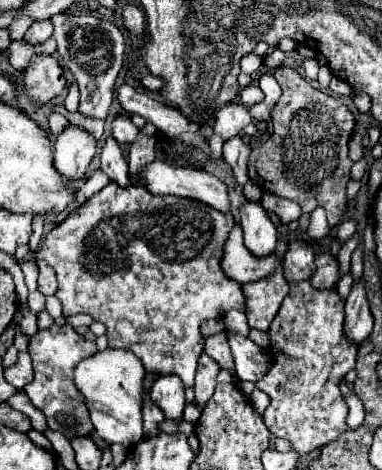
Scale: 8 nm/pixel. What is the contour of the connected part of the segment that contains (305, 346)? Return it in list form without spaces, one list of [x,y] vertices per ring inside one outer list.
[[[310,280],[290,284],[290,294],[284,298],[268,332],[272,338],[268,352],[274,356],[274,362],[268,374],[256,382],[256,386],[270,396],[270,406],[262,418],[276,438],[286,438],[294,444],[292,450],[308,454],[336,440],[346,430],[344,420],[348,406],[340,394],[338,382],[356,366],[358,344],[352,342],[344,332],[344,300],[336,290],[314,290],[314,286],[310,286]]]

